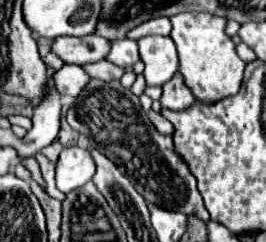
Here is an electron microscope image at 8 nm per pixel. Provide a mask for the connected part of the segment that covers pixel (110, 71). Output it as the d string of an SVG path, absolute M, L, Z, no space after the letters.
M100 60L100 62L94 62L94 64L84 64L82 66L86 70L88 76L96 76L98 80L104 80L104 82L110 82L110 80L120 80L124 70L114 66L114 64L108 64L108 60Z

